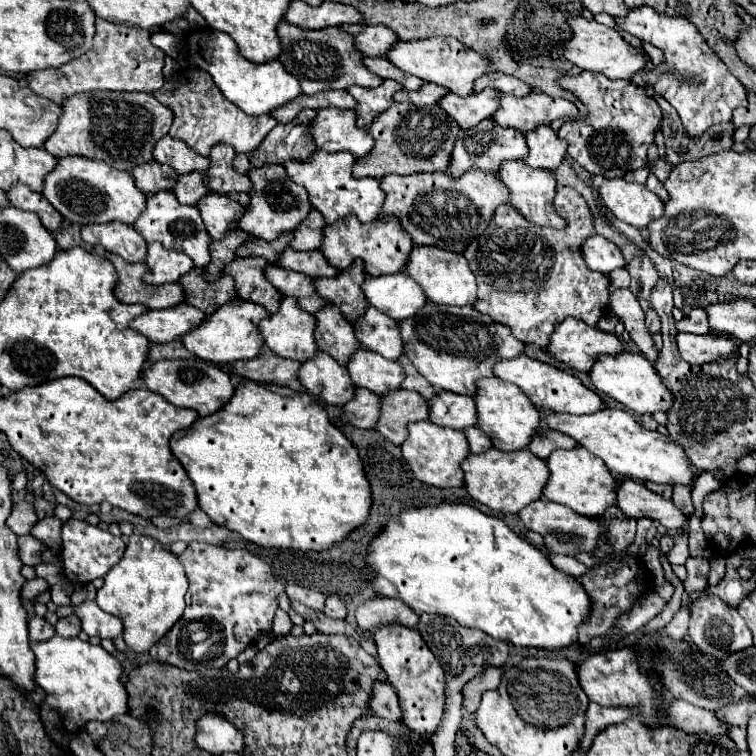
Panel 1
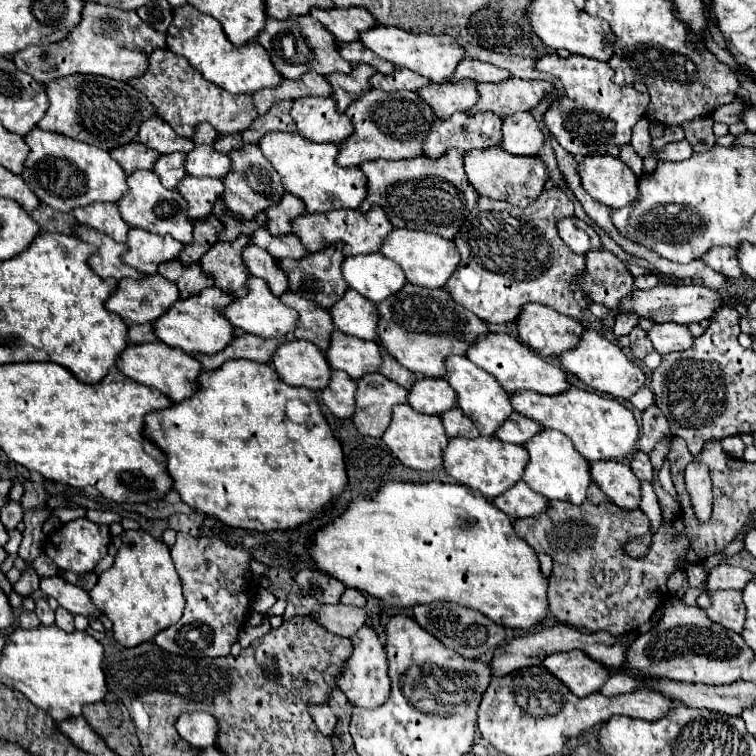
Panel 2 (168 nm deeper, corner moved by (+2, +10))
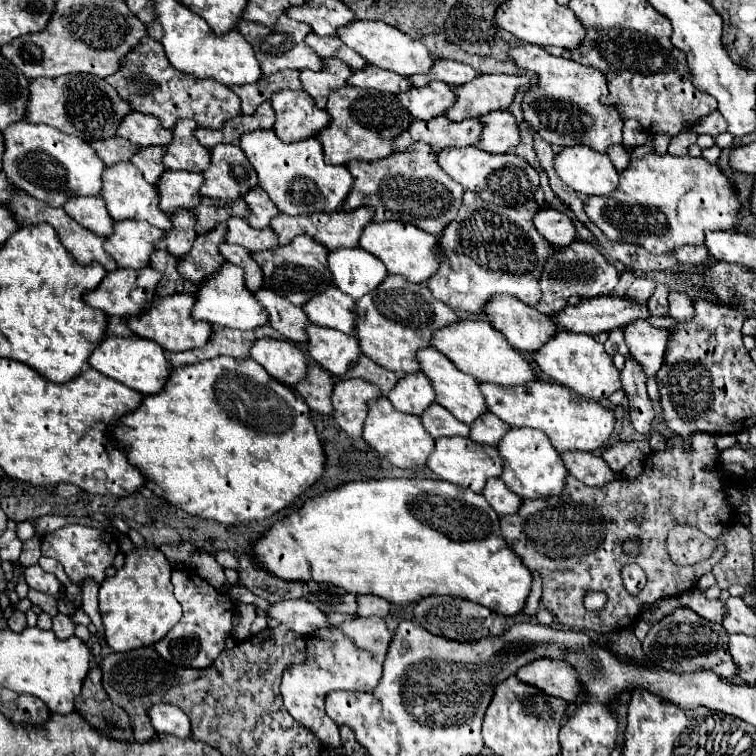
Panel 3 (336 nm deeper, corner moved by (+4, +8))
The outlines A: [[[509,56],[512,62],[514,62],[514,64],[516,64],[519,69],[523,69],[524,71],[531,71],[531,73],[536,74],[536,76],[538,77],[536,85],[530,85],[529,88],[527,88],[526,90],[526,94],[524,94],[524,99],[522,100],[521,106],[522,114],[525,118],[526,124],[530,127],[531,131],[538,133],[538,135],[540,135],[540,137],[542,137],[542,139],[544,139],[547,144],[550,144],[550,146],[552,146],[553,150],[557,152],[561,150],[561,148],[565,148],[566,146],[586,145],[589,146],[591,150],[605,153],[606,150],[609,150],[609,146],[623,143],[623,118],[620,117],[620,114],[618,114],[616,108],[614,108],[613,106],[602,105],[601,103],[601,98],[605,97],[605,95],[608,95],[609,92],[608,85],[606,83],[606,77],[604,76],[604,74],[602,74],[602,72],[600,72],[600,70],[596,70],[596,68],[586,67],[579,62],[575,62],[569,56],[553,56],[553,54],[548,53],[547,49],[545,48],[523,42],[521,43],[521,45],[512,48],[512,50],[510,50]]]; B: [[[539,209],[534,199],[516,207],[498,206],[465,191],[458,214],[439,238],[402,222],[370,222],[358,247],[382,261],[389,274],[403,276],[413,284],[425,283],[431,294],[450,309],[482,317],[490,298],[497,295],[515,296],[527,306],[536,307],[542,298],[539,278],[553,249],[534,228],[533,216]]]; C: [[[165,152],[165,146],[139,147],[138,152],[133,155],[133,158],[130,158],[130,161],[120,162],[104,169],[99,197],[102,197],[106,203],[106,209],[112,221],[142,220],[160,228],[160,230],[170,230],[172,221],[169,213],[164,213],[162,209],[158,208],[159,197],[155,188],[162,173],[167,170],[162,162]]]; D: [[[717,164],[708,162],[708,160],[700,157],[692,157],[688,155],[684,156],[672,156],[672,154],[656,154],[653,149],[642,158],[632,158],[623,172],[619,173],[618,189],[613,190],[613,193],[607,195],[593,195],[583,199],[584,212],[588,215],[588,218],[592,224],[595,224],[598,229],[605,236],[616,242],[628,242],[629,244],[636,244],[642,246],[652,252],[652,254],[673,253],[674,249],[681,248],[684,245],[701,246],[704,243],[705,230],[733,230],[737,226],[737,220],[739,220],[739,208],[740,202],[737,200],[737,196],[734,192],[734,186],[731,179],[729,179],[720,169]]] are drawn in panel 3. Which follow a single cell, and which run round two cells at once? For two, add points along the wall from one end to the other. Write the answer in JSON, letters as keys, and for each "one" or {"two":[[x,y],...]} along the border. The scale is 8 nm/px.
{"A":"one","B":{"two":[[439,238],[437,241],[438,267],[425,283]]},"C":{"two":[[128,161],[148,182],[154,185]]},"D":"one"}

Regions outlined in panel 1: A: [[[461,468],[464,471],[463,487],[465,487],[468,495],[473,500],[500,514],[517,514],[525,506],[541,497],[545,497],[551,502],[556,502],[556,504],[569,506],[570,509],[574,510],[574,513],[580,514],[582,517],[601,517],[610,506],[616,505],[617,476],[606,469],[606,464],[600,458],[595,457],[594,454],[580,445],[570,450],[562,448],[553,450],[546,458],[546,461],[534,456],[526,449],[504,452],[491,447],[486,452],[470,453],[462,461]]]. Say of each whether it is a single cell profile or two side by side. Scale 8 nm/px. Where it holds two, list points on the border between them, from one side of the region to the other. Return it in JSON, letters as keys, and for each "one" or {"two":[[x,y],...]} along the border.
{"A":{"two":[[545,461],[549,475],[541,489],[543,496]]}}

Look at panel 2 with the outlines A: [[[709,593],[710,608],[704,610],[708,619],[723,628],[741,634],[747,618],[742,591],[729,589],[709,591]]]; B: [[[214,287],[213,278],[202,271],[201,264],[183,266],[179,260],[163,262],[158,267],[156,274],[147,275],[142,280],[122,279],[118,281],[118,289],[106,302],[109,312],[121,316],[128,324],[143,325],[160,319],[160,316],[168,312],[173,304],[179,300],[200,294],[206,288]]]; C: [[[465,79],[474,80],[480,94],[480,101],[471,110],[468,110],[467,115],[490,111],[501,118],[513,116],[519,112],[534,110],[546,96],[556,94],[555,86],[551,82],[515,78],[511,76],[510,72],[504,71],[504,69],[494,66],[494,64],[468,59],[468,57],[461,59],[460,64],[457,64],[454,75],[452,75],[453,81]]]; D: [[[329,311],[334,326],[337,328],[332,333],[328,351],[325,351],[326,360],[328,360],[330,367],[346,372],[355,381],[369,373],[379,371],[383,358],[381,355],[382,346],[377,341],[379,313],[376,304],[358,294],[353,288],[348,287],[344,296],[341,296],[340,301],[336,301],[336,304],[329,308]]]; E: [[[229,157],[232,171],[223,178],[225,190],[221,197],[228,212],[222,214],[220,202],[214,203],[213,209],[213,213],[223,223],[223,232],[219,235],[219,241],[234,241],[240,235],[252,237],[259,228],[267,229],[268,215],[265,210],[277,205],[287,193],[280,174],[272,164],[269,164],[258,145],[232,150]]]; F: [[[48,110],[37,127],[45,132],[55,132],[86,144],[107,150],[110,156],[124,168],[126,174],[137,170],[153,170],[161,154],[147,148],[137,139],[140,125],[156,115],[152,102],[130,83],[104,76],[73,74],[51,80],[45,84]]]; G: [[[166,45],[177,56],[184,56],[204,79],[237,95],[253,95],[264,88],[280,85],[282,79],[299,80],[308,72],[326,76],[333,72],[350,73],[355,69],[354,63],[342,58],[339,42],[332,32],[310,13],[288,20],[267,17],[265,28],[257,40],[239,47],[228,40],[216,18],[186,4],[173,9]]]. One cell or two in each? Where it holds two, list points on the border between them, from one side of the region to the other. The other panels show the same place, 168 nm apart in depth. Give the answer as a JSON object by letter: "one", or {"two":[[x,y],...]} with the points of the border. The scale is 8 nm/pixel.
{"A":"one","B":{"two":[[157,273],[175,285],[181,298]]},"C":{"two":[[511,77],[497,82],[477,83]]},"D":{"two":[[336,329],[355,337],[376,341]]},"E":{"two":[[228,212],[233,212],[245,219],[251,219],[260,211],[264,212]]},"F":{"two":[[137,140],[125,143],[109,151]]},"G":{"two":[[256,42],[264,48],[272,65],[283,78]]}}

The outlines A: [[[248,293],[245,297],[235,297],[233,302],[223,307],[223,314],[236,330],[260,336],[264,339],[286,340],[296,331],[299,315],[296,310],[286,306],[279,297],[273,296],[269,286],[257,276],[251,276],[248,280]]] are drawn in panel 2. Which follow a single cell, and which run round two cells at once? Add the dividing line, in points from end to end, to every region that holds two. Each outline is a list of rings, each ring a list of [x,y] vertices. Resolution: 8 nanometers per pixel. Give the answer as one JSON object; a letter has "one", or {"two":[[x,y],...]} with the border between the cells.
{"A":"one"}

